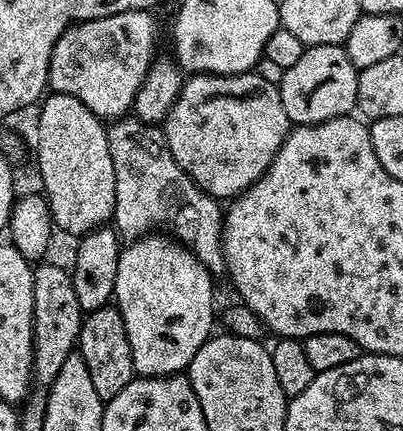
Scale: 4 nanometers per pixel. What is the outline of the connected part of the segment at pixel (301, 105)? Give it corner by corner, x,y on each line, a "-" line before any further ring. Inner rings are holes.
341,44
305,46
298,62
283,68
281,75
278,86
289,124
309,127
356,111
360,72

